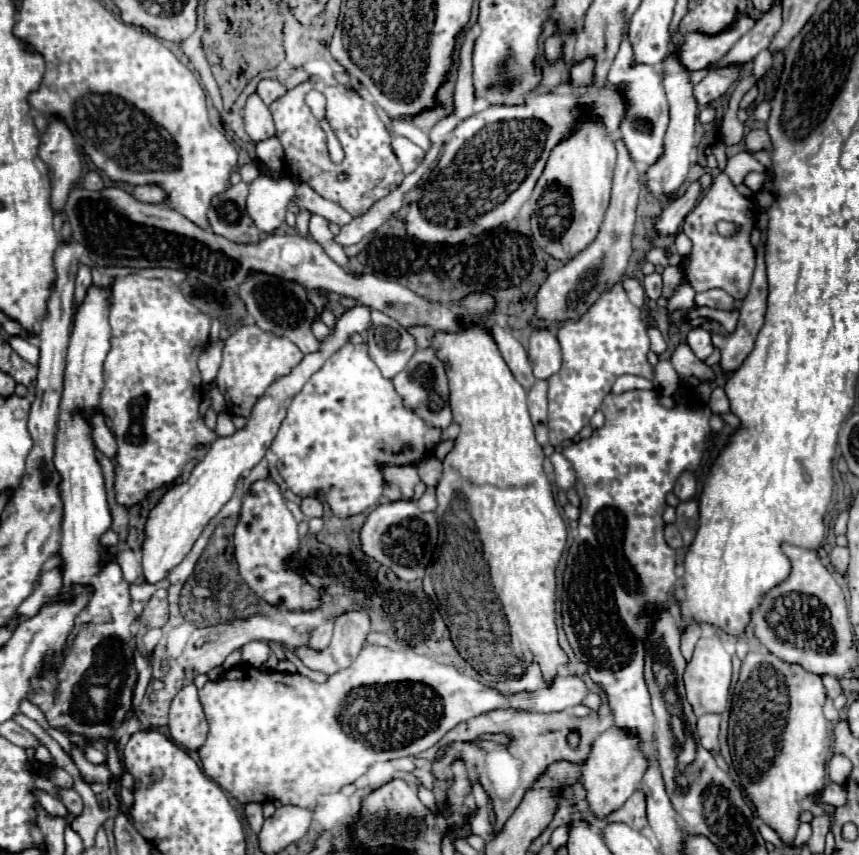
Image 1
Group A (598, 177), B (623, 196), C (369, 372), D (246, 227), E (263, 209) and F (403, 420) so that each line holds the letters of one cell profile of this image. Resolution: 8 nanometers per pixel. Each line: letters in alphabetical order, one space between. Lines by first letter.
A
B
C F
D
E

